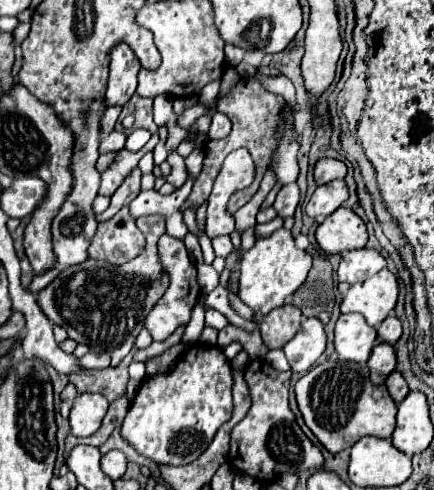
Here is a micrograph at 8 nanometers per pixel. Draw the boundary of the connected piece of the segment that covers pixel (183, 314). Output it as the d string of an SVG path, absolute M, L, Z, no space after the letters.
M163 235L163 237L159 239L159 257L161 257L163 269L171 275L171 285L169 285L169 289L165 291L165 295L159 299L159 303L157 303L157 305L151 309L151 313L147 315L145 327L149 329L149 333L153 335L155 341L165 341L177 327L189 323L191 311L193 311L193 307L195 307L197 301L199 301L201 287L199 287L199 283L197 283L197 269L195 269L195 265L189 261L189 255L187 255L187 249L185 249L183 241L179 241L179 239L175 239L175 237L169 237L169 235Z

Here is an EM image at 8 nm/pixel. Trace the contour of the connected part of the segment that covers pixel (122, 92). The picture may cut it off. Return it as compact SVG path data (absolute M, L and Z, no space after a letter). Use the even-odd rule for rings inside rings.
M121 43L111 53L111 67L109 67L109 81L105 91L105 101L109 105L125 105L137 87L137 73L141 65L133 51Z

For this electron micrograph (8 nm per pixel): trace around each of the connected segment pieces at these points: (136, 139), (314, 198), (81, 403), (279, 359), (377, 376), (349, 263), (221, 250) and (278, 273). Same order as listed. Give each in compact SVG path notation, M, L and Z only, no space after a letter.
M135 129L129 137L127 137L127 143L125 143L125 149L129 151L139 151L150 139L151 133L147 129Z
M331 181L321 187L311 195L307 203L307 215L317 219L317 217L327 217L331 215L337 207L341 207L347 201L347 185L345 181Z
M81 393L77 395L71 413L69 413L69 425L71 433L75 437L89 437L99 427L109 409L109 403L99 393Z
M282 349L269 350L266 355L266 361L277 371L290 370L290 365Z
M379 343L373 347L373 353L369 357L369 371L371 371L371 381L375 385L385 383L385 379L395 371L397 367L397 355L393 345L389 343Z
M357 249L357 251L343 253L337 275L339 275L339 281L353 285L357 281L365 281L365 277L373 277L383 267L385 267L385 259L379 251Z
M225 235L225 237L215 237L213 239L213 249L215 249L215 255L217 257L227 257L231 251L233 251L233 245L231 245L231 239Z
M281 227L269 237L259 237L255 245L243 255L241 277L239 277L239 299L247 303L253 311L267 315L271 309L281 307L285 297L293 295L297 287L305 281L311 269L311 255L295 247L291 231Z

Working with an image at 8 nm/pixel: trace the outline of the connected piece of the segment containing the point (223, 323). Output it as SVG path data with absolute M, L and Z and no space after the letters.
M209 309L209 311L205 313L205 327L211 327L211 329L215 329L215 331L221 331L221 329L227 327L227 325L229 325L229 321L227 321L219 311Z

